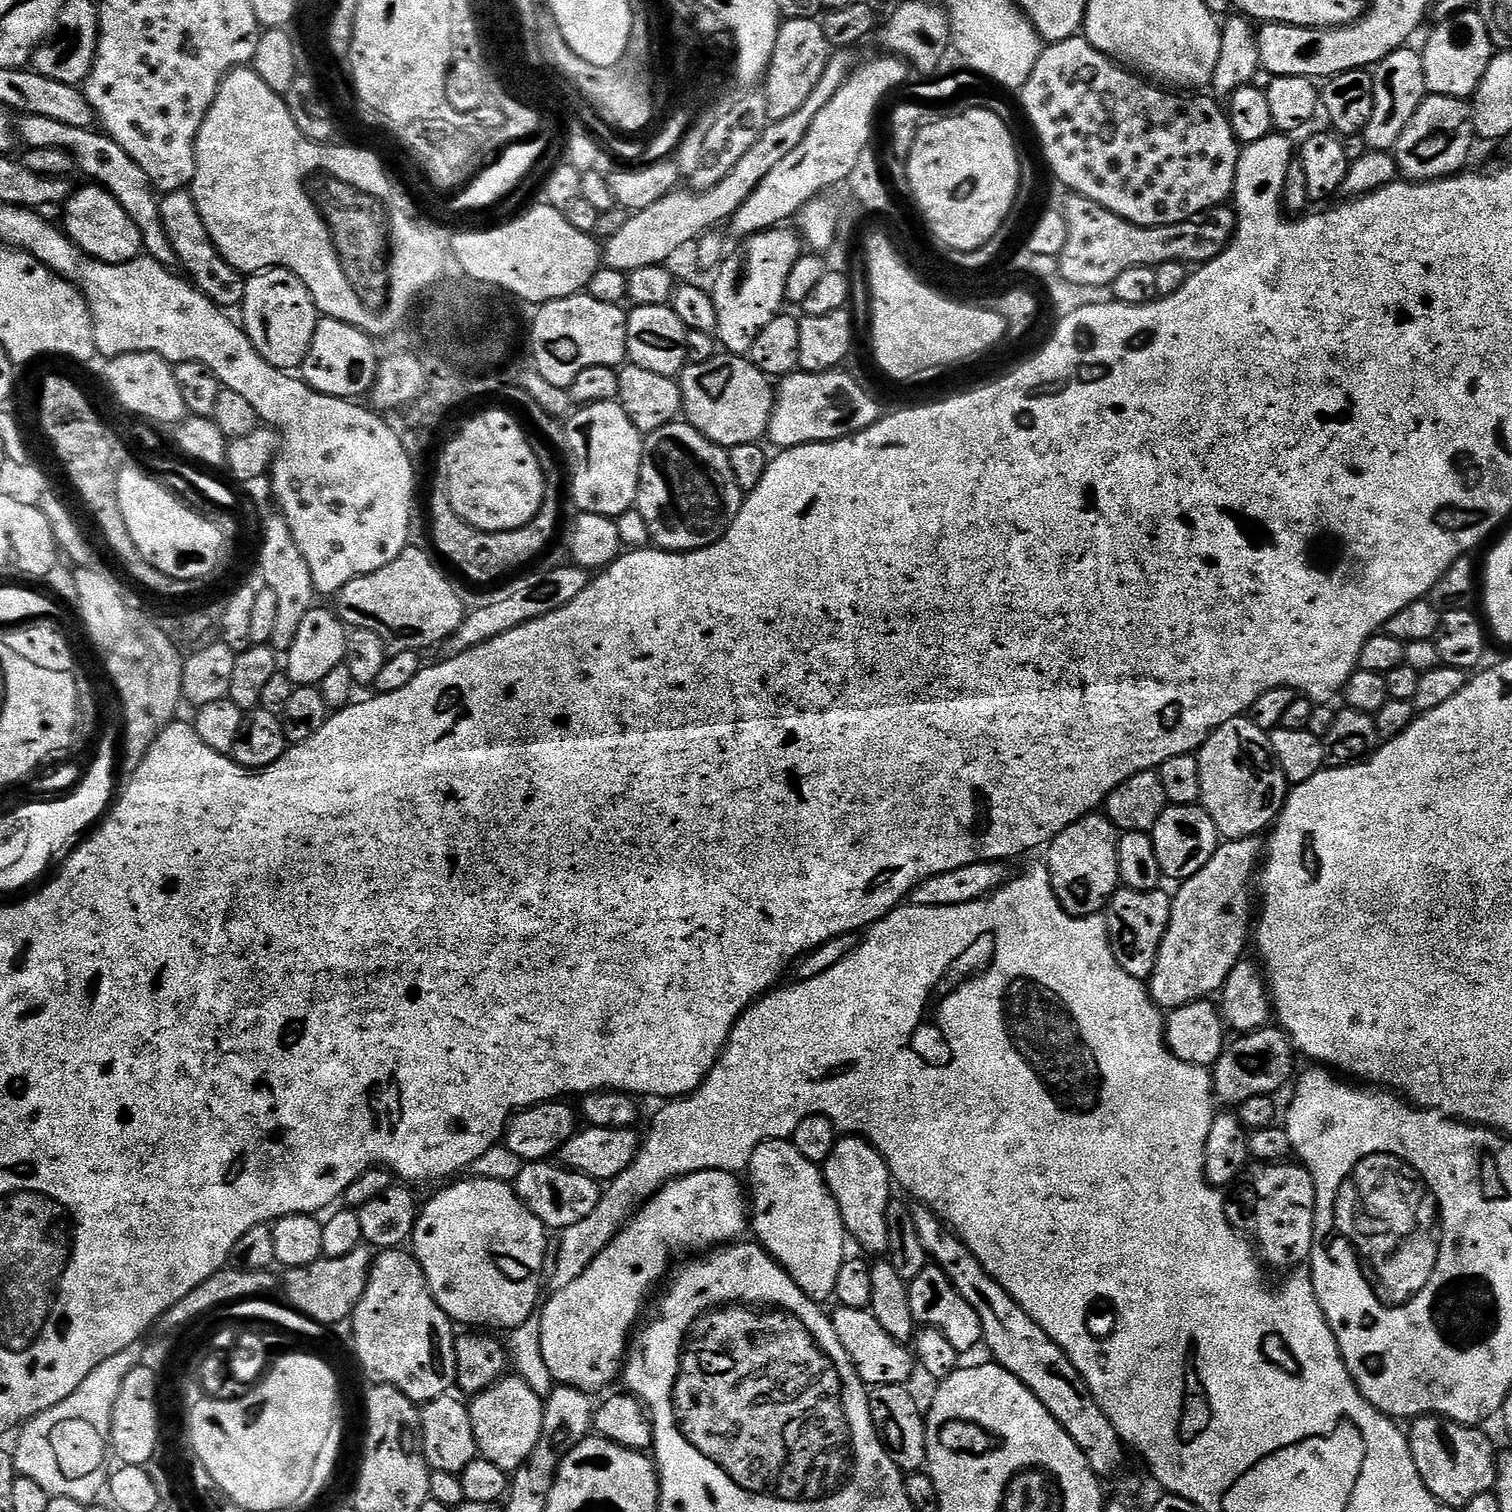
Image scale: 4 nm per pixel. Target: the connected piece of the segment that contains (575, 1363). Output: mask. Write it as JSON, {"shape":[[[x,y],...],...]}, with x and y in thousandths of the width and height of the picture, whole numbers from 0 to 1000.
{"shape":[[[460,775],[456,778],[450,778],[448,780],[442,780],[431,794],[428,794],[428,796],[417,805],[417,809],[411,812],[410,814],[405,817],[403,822],[398,827],[398,829],[396,829],[396,832],[393,832],[393,835],[390,835],[390,837],[388,837],[388,840],[382,846],[380,848],[377,848],[377,851],[367,853],[367,854],[364,855],[366,857],[364,858],[363,860],[362,858],[362,859],[359,860],[358,864],[356,868],[356,872],[358,877],[358,898],[361,898],[361,903],[364,903],[364,909],[368,916],[381,918],[383,921],[387,922],[392,922],[392,921],[397,921],[399,918],[403,917],[407,913],[408,915],[409,911],[411,909],[414,901],[414,895],[416,894],[417,887],[419,884],[418,878],[420,877],[421,872],[423,872],[423,867],[426,865],[426,859],[431,854],[431,849],[435,849],[436,847],[441,843],[442,835],[444,833],[444,828],[455,828],[457,825],[473,827],[477,824],[491,821],[493,818],[494,818],[492,817],[495,817],[496,794],[493,790],[493,784],[491,782],[489,784],[487,780],[489,780],[483,775]]]}

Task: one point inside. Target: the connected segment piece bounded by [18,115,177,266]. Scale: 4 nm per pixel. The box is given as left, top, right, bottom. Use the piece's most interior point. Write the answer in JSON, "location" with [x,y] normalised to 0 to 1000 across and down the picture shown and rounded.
{"location":[72,110]}

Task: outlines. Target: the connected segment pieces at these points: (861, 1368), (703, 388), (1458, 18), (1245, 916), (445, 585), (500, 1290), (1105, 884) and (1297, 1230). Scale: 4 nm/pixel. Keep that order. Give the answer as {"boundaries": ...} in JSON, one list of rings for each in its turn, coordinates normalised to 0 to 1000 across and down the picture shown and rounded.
{"boundaries":[[[[554,864],[552,867],[550,868],[552,882],[554,882],[554,888],[557,888],[560,896],[563,898],[572,916],[600,916],[603,910],[603,902],[604,905],[604,895],[599,890],[593,889],[591,885],[589,885],[589,882],[586,882],[586,880],[581,877],[581,872],[578,872],[576,867],[556,864]]],[[[474,234],[470,239],[455,241],[448,249],[451,258],[451,275],[456,280],[463,284],[467,290],[470,290],[477,296],[481,298],[491,292],[505,292],[508,285],[508,280],[511,276],[511,269],[513,265],[511,252],[501,242],[497,241],[494,235],[485,235]]],[[[969,7],[952,15],[952,17],[944,24],[940,31],[940,46],[943,49],[943,57],[948,63],[958,63],[965,66],[971,66],[976,63],[980,54],[980,49],[983,49],[983,44],[985,44],[988,32],[987,26],[983,20],[983,15],[980,15],[978,7]]],[[[831,554],[810,556],[803,567],[778,587],[780,588],[775,593],[772,616],[769,620],[761,646],[761,658],[765,667],[782,667],[809,654],[813,642],[820,637],[823,626],[827,624],[829,595],[825,593],[825,584],[829,584],[834,571],[835,558]]],[[[271,361],[267,363],[266,367],[261,369],[255,374],[250,377],[243,378],[241,381],[235,381],[229,388],[226,388],[224,392],[225,399],[236,405],[238,407],[244,407],[245,412],[249,418],[257,419],[260,418],[262,421],[294,421],[298,421],[302,416],[304,415],[308,407],[307,397],[304,392],[294,382],[294,378],[280,365],[278,362]]],[[[317,779],[307,780],[302,780],[294,784],[297,786],[292,786],[281,799],[280,797],[277,800],[271,825],[282,843],[282,848],[284,851],[286,857],[297,873],[302,876],[310,876],[312,878],[310,879],[312,880],[338,880],[353,872],[358,862],[357,849],[359,847],[360,849],[361,847],[361,813],[355,804],[351,803],[339,783]]],[[[730,538],[717,540],[713,544],[705,546],[705,549],[702,549],[702,552],[696,554],[696,558],[692,561],[692,564],[693,563],[692,573],[696,579],[696,588],[700,597],[708,605],[726,606],[735,597],[736,593],[741,587],[739,578],[739,562],[738,562],[741,554],[741,551]]],[[[831,769],[825,773],[825,780],[825,791],[828,793],[825,796],[825,812],[833,833],[839,839],[857,840],[864,837],[870,808],[869,779],[859,769]]]]}

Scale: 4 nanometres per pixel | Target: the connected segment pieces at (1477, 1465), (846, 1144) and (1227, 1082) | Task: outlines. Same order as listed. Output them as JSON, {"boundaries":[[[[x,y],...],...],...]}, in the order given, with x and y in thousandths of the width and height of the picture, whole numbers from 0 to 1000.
{"boundaries":[[[[945,935],[938,937],[933,940],[934,947],[931,948],[931,956],[935,962],[935,970],[938,970],[938,975],[940,975],[940,980],[943,980],[943,985],[948,988],[954,995],[958,995],[961,999],[967,999],[978,988],[987,986],[989,983],[989,962],[990,956],[987,956],[987,952],[979,945],[970,942],[964,942],[954,937]]],[[[561,751],[554,753],[549,766],[544,771],[545,781],[554,795],[559,815],[563,817],[574,828],[587,828],[587,798],[591,793],[591,781],[586,768],[573,754]]],[[[839,679],[826,683],[813,690],[807,700],[801,707],[802,719],[805,728],[810,731],[819,731],[824,729],[824,726],[841,725],[854,712],[854,688],[846,679]]]]}

